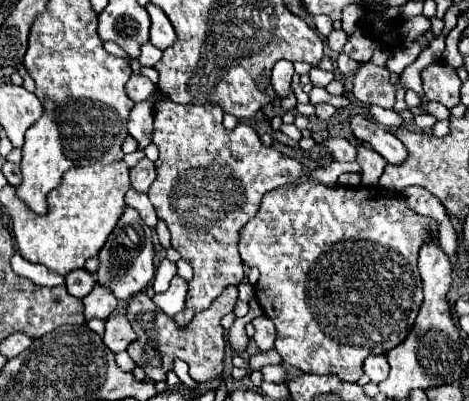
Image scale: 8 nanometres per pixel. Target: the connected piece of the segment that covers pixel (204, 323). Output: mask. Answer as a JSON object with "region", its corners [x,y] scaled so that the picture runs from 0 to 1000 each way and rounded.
{"region":[[[486,716],[435,781],[422,781],[409,796],[405,820],[375,825],[367,791],[358,791],[345,771],[337,771],[311,731],[294,731],[290,741],[281,741],[273,776],[269,776],[273,800],[286,815],[286,830],[294,835],[290,850],[281,850],[273,860],[273,885],[328,950],[354,945],[354,930],[367,920],[367,905],[375,900],[375,890],[405,910],[409,945],[418,945],[426,955],[461,945],[473,935],[473,920],[478,920],[478,820],[469,810],[469,796],[499,776],[503,751],[507,751],[507,721]]]}

